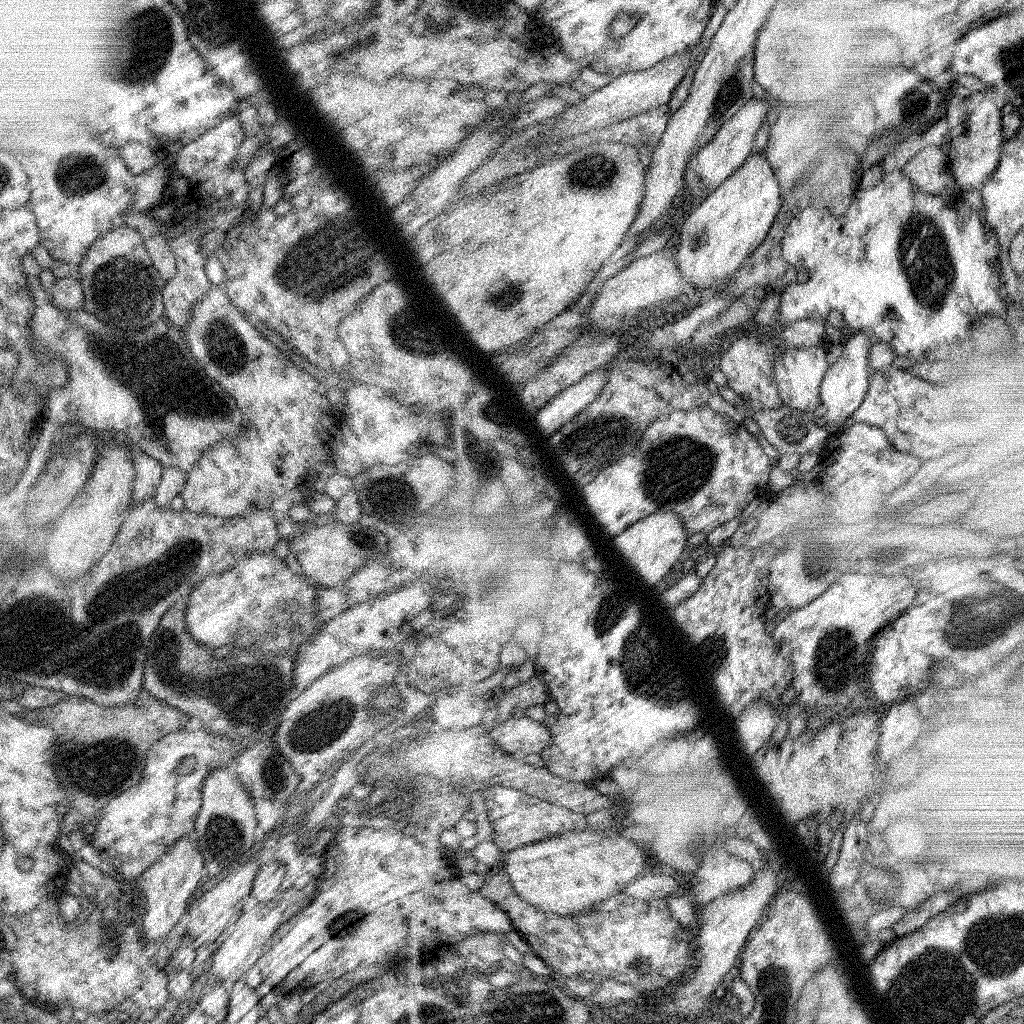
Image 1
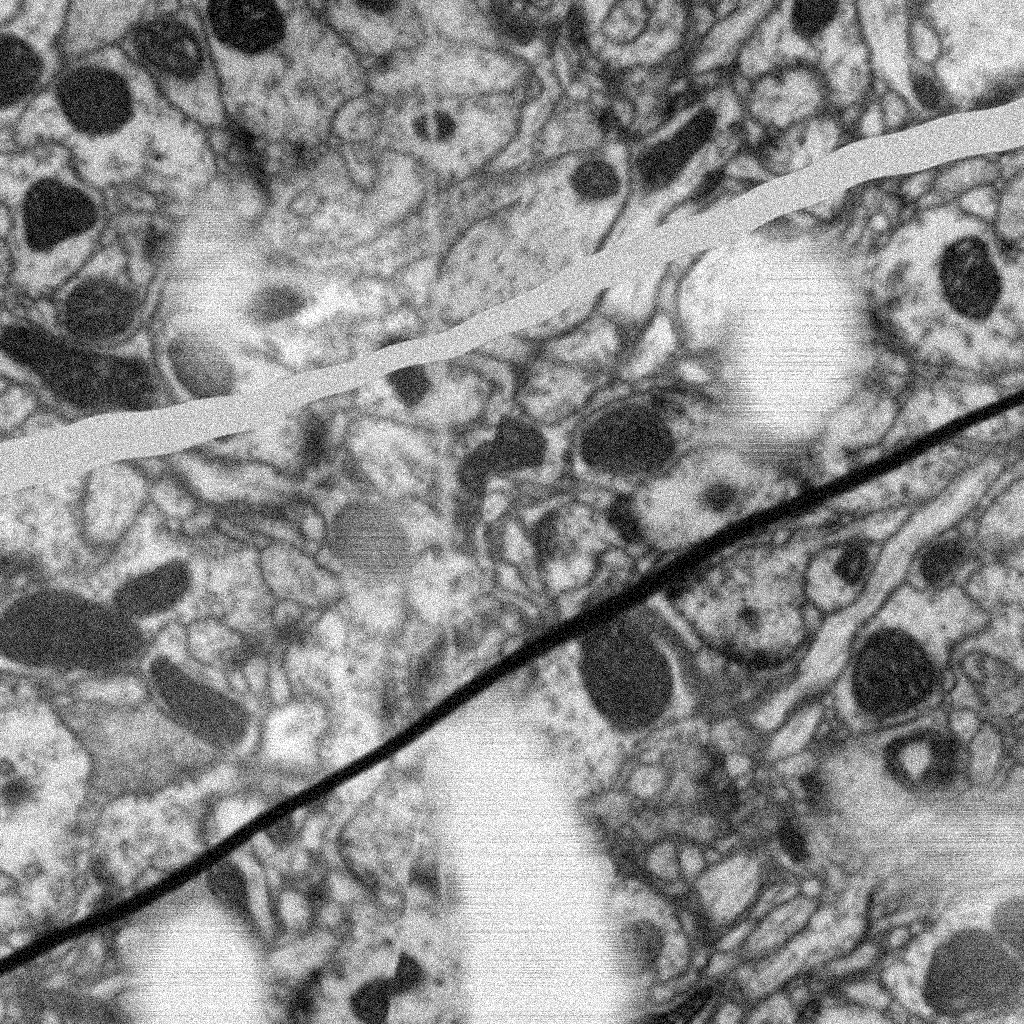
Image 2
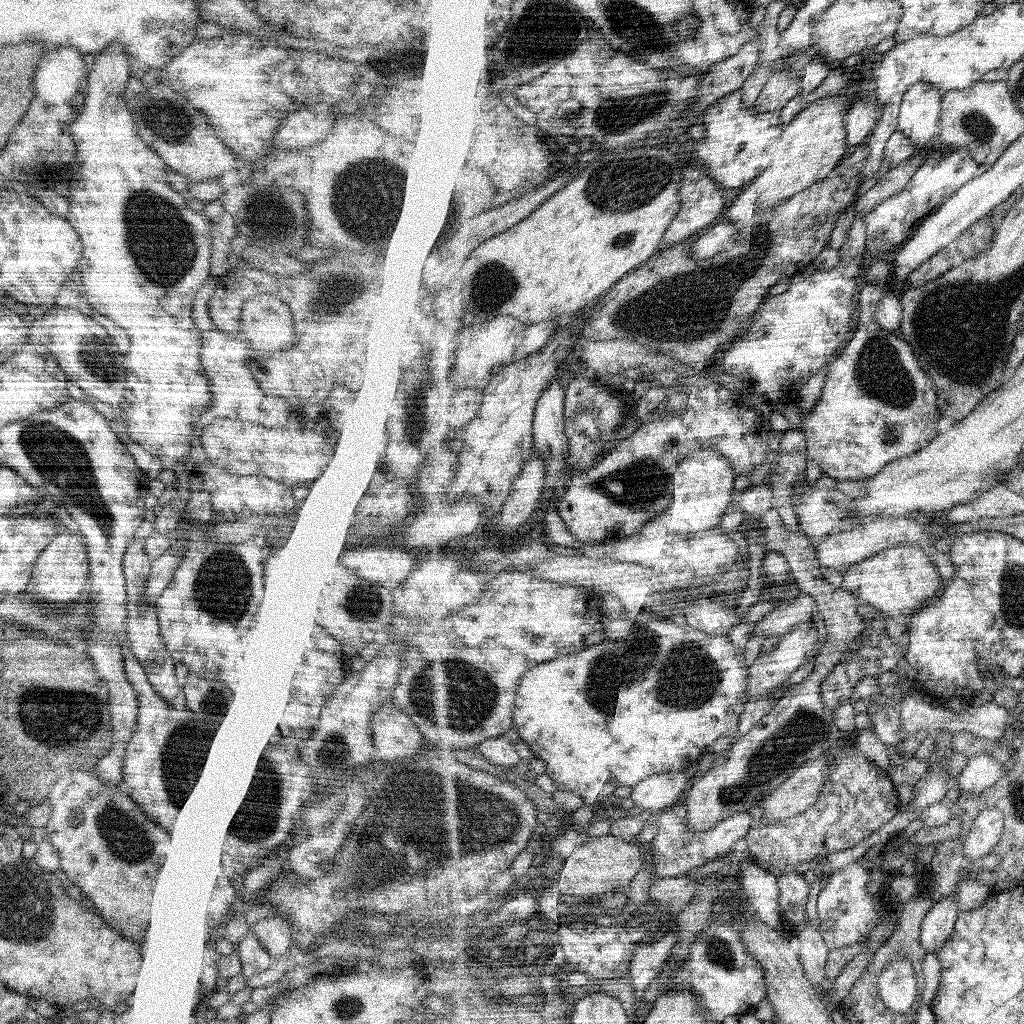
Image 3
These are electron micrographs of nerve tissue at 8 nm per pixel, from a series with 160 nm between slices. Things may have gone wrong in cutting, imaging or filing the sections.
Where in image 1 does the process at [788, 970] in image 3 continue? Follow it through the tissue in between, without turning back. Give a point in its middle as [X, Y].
[719, 874]

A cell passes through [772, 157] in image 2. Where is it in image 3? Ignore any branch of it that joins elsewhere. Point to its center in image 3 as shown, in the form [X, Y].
[861, 120]

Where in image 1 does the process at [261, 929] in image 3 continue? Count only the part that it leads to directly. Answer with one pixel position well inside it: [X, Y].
[269, 877]

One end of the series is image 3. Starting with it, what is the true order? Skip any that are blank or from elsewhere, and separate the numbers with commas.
3, 1, 2

